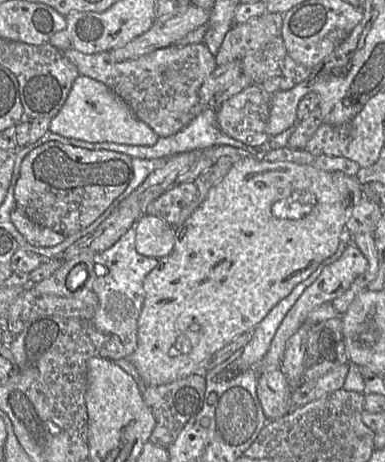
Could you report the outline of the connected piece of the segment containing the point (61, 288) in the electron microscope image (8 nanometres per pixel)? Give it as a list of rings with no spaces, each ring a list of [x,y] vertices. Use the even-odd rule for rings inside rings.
[[[81,253],[71,259],[63,261],[61,267],[53,273],[49,278],[46,278],[36,284],[31,284],[36,291],[43,294],[56,295],[60,297],[78,296],[79,291],[70,291],[67,287],[66,280],[70,271],[78,264],[87,265],[89,273],[88,279],[81,289],[90,289],[97,276],[95,273],[95,258],[94,253]]]

